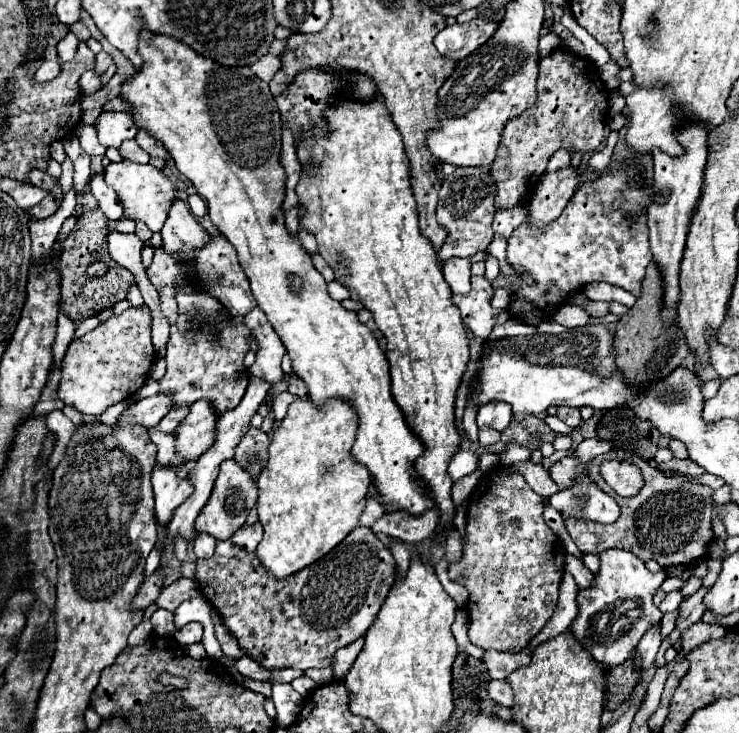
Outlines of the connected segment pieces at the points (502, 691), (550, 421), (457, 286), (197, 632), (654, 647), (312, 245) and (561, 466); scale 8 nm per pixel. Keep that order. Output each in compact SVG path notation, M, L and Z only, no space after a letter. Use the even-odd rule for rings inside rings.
M492 679L488 683L488 695L498 703L498 705L504 705L504 707L510 707L512 705L512 687L508 681L498 681L498 679Z
M546 416L544 422L556 433L568 434L574 430L574 428L567 426L563 421L554 416Z
M450 259L444 261L442 267L444 279L450 285L452 293L460 293L466 295L470 291L470 261L468 259Z
M188 623L184 625L182 629L178 629L174 633L174 639L186 647L186 645L192 645L192 643L198 643L202 639L202 625L200 623Z
M658 625L652 627L652 629L642 637L642 641L638 643L638 647L636 647L636 651L634 651L634 669L640 671L640 675L642 675L646 669L652 667L660 643L662 643L662 639L660 639L660 629L658 629Z
M300 227L300 229L298 229L298 237L300 237L300 241L302 241L302 247L304 247L308 253L318 253L318 251L316 251L316 239L314 239L314 235L312 235L310 231L306 231L304 227Z
M564 457L564 459L556 461L556 463L550 467L550 475L552 475L552 479L558 483L558 487L564 489L564 487L570 487L570 481L578 475L580 469L582 469L582 465L580 465L576 459Z

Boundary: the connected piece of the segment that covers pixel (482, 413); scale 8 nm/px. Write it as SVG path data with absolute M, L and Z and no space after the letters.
M502 401L498 403L490 403L490 405L482 405L482 409L476 415L476 423L478 427L492 427L496 431L504 431L508 427L512 419L510 407Z

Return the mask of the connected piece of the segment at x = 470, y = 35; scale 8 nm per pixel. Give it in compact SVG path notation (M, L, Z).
M476 17L462 25L444 27L436 37L434 45L450 61L460 61L468 57L474 49L478 49L484 41L488 41L494 35L494 29L498 27L496 21L486 21L486 17Z

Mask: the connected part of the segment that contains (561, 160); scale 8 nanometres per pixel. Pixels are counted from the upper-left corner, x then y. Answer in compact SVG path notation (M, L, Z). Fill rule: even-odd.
M560 149L556 151L552 157L550 157L550 163L548 163L548 171L558 171L558 169L568 169L570 167L570 153Z

